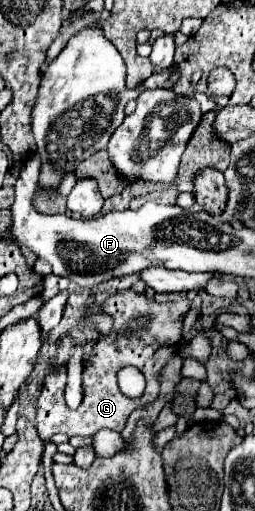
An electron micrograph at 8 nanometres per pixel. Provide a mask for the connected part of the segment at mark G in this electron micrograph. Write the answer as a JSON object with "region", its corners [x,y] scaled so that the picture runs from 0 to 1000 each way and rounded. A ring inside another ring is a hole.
{"region":[[[490,566],[420,581],[412,593],[388,597],[388,605],[443,624],[443,644],[380,663],[357,699],[333,706],[333,718],[318,726],[325,738],[318,793],[302,800],[271,800],[255,789],[255,753],[263,753],[255,718],[231,718],[224,726],[208,726],[169,742],[137,812],[137,840],[169,863],[184,863],[216,847],[255,847],[271,855],[286,851],[365,855],[396,840],[482,843],[506,812],[529,800],[608,785],[624,777],[624,734],[655,714],[663,699],[694,691],[710,667],[702,636],[718,640],[710,620],[749,605],[749,589],[710,585],[710,589],[624,593],[608,585],[576,585],[553,573],[529,573],[522,566]],[[498,714],[537,718],[576,742],[561,773],[537,781],[482,773],[459,753],[459,726]]]}

